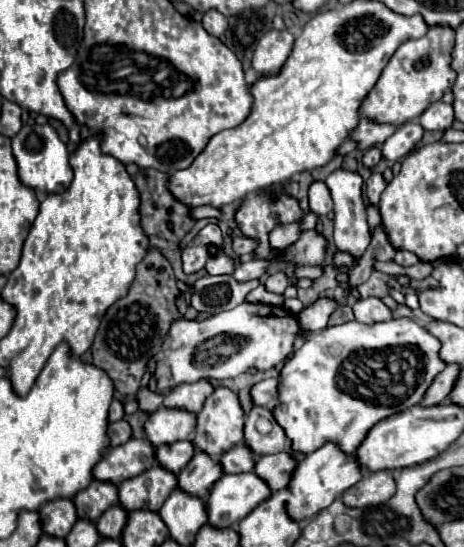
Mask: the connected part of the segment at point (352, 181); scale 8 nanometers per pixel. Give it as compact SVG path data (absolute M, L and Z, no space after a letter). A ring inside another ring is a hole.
M340 167L340 169L336 169L328 175L326 185L328 185L332 199L334 199L334 215L336 215L334 243L336 243L336 249L348 251L354 257L362 257L362 253L370 245L370 237L372 237L368 221L366 221L366 203L364 203L364 197L362 197L364 179L356 171Z

